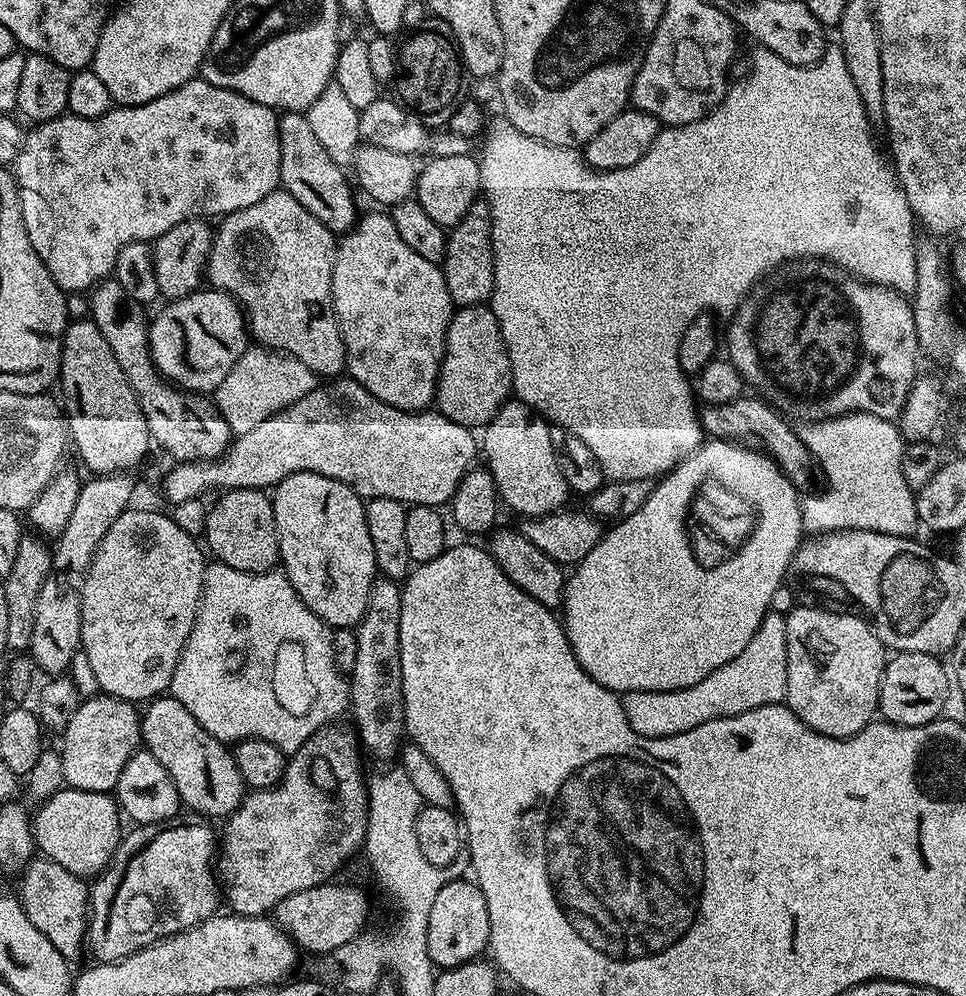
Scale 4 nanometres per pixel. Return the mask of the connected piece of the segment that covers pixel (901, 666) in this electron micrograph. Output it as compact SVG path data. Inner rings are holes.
M896 652L893 657L884 666L879 715L889 724L902 726L922 726L941 719L940 711L948 704L948 688L950 692L950 672L940 665L941 657L921 652Z

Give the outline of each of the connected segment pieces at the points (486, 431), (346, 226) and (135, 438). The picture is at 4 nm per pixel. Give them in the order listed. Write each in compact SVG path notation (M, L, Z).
M509 399L496 411L496 417L483 429L482 456L483 459L484 456L488 459L486 467L488 473L494 478L499 499L503 503L505 500L517 512L517 517L548 516L552 512L561 511L567 505L564 503L570 499L568 483L566 478L562 478L562 470L558 466L549 421L521 400Z
M303 112L283 113L278 119L278 138L280 139L280 184L283 191L298 198L298 202L302 202L302 206L306 206L306 210L310 210L310 214L314 214L314 218L318 218L318 222L322 222L332 233L343 234L349 231L358 219L356 200L352 197L353 185L350 180L348 185L348 180L344 177L345 169L336 164L334 158L330 158L330 154L326 154L325 148L318 143L318 138L314 138L314 129L310 127L307 115Z
M90 318L73 319L64 330L64 343L60 345L59 388L64 395L62 408L66 413L68 435L74 445L74 452L76 448L81 462L89 468L89 473L109 476L111 472L135 469L135 464L143 462L144 455L150 449L146 418L126 374L122 374L122 366L118 366L110 345L106 343L106 338L102 338L102 330L98 330L98 326Z

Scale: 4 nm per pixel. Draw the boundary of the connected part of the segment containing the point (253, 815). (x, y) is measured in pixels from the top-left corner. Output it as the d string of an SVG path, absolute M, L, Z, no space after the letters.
M333 722L328 725L326 728L320 728L318 729L313 736L310 738L306 738L306 742L304 745L302 745L298 751L291 753L287 757L286 763L284 765L284 777L281 778L279 784L275 784L272 788L258 788L252 791L249 791L247 795L245 795L245 798L243 802L240 803L240 806L238 808L235 808L234 811L232 811L231 816L227 817L223 821L224 824L224 836L222 832L222 839L219 841L218 844L218 880L219 883L222 885L222 896L224 899L224 896L226 899L228 899L228 904L233 913L238 916L262 916L268 913L271 913L273 909L276 907L276 903L280 901L282 898L286 898L290 894L298 894L298 890L310 890L314 886L318 886L319 884L327 884L329 881L333 879L332 876L335 874L336 871L339 870L340 867L343 866L344 863L347 862L348 859L351 858L352 855L355 854L355 852L359 853L361 849L364 847L364 839L366 838L366 830L368 829L368 785L366 783L366 775L364 776L364 768L362 765L360 765L360 754L362 756L362 745L358 739L357 733L353 731L351 727L343 728L343 723L340 722Z

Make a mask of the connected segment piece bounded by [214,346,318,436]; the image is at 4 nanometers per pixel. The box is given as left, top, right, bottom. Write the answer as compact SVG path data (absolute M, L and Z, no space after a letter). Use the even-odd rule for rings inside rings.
M263 346L249 347L248 351L241 354L238 362L226 374L226 378L216 387L214 403L216 411L228 424L228 428L236 436L246 434L246 430L254 430L258 422L270 418L275 412L288 408L298 398L306 398L318 386L318 377L311 372L301 360L291 358L281 359L276 372L280 380L268 380L269 349Z

